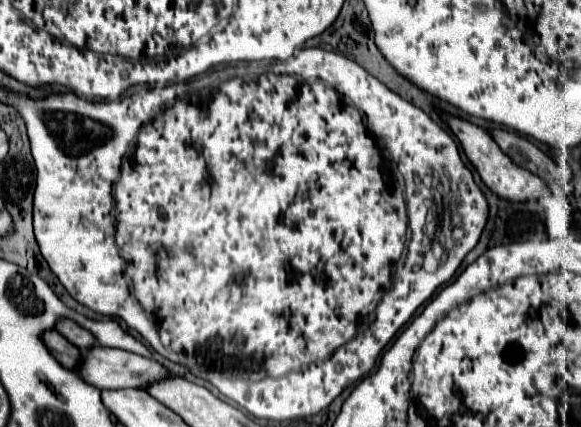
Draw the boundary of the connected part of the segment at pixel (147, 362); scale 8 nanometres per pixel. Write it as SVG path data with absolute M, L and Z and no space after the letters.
M94 346L86 354L86 366L82 366L82 378L100 390L106 388L136 388L136 390L146 390L148 386L162 382L164 378L170 378L170 372L158 364L156 360L126 352L126 350L116 350L116 348L104 348L104 346Z

